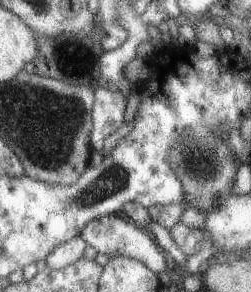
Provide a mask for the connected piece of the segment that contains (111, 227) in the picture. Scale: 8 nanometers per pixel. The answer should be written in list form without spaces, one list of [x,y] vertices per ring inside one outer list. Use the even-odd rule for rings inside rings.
[[[123,213],[103,216],[93,220],[82,229],[82,240],[92,246],[97,252],[107,254],[110,258],[115,256],[127,256],[139,260],[142,264],[148,265],[156,274],[164,272],[168,268],[168,260],[154,236],[148,228],[142,228],[129,220]]]

